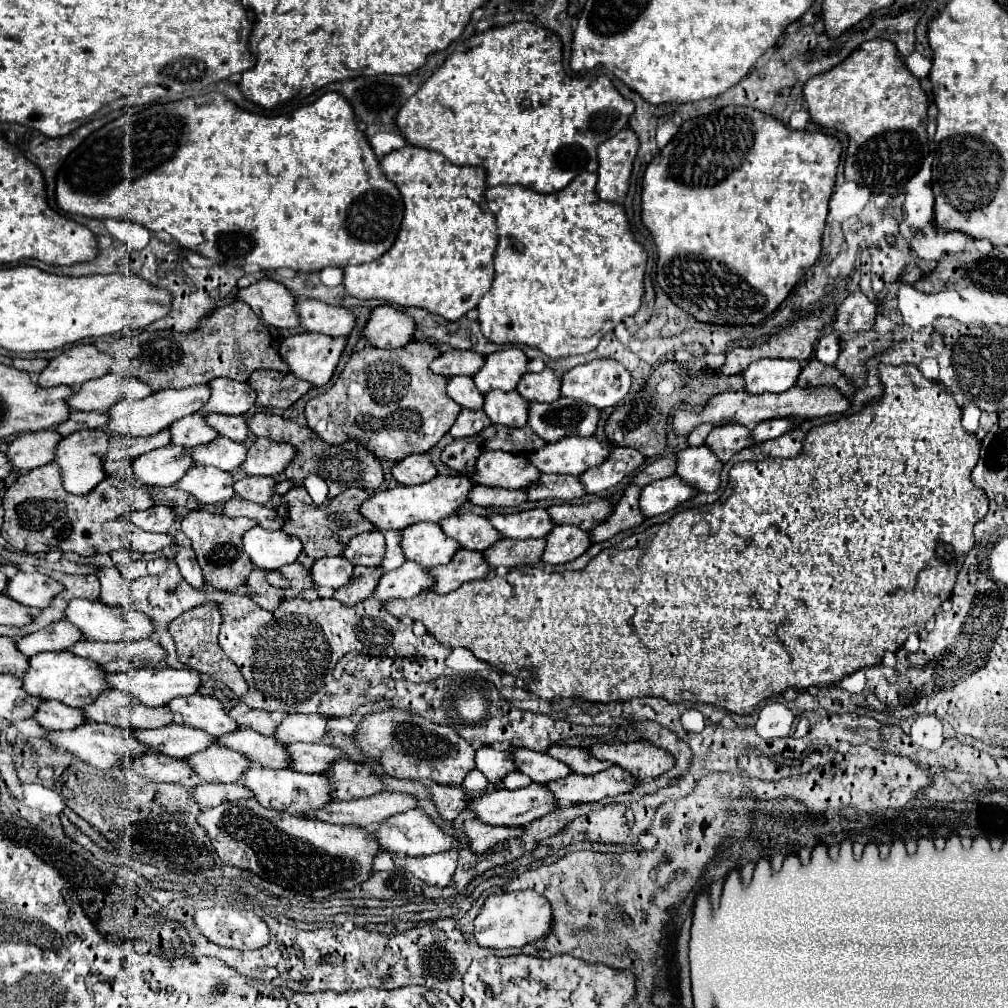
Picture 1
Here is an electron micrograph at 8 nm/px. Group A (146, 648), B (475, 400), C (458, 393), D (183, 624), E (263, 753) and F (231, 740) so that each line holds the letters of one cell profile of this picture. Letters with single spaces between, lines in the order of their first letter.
A
B C
D
E F

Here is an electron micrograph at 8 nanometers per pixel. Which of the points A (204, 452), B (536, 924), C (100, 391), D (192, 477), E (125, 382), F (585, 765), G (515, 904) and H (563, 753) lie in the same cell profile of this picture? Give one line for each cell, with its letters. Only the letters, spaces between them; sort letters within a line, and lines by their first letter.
A
B G
C E
D
F H

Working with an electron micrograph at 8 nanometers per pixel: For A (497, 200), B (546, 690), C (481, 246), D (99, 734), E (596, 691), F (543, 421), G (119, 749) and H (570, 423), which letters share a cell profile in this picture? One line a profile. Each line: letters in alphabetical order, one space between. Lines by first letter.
A
B E
C
D G
F H

